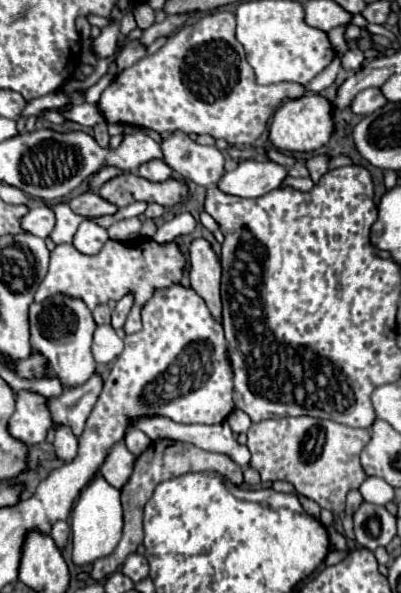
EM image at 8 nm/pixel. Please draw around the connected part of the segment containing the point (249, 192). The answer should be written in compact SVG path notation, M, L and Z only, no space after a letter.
M241 161L235 171L225 173L225 177L219 181L219 189L231 195L237 195L237 197L261 197L281 187L287 175L289 171L275 161Z

